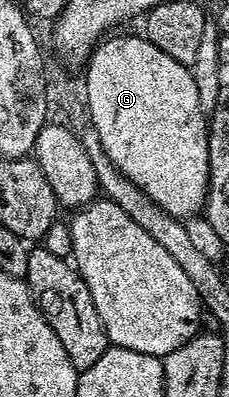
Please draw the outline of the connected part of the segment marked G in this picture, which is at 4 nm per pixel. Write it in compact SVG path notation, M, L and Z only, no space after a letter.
M142 35L114 36L104 39L85 65L85 107L89 123L97 130L101 146L105 146L105 154L109 154L113 166L161 206L161 210L180 218L198 216L207 202L209 116L201 110L191 69L181 62L173 62L169 54L161 54L161 50Z

